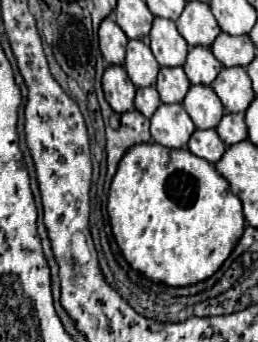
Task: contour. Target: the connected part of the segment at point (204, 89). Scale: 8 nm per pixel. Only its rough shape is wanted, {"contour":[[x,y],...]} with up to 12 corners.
{"contour":[[195,84],[183,108],[197,128],[215,128],[223,104],[215,90]]}

